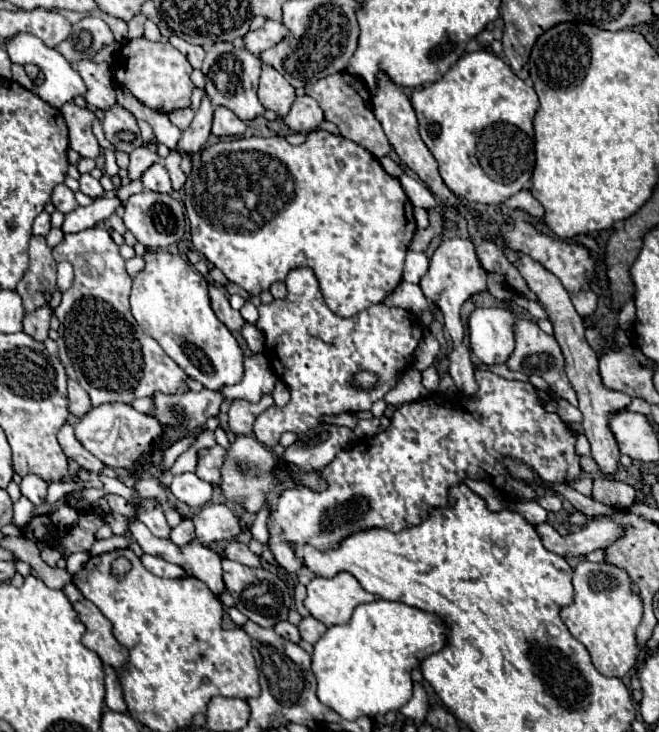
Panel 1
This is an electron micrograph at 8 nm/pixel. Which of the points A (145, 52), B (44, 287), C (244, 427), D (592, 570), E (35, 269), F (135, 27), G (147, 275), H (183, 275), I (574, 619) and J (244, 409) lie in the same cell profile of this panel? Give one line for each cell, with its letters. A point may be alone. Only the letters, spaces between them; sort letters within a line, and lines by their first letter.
A
B E
C J
D I
F
G H

